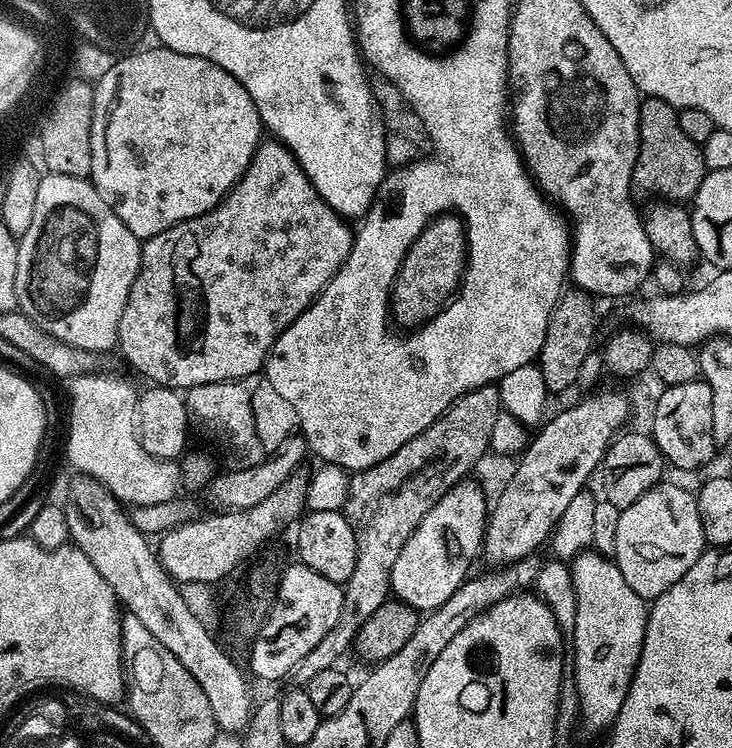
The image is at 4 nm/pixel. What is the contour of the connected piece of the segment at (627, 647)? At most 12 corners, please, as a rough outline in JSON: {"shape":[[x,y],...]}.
{"shape":[[596,550],[571,561],[570,676],[588,732],[611,729],[649,605]]}

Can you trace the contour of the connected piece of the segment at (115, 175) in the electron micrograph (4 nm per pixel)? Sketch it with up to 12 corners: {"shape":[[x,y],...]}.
{"shape":[[163,46],[95,81],[92,175],[141,242],[221,204],[246,86]]}

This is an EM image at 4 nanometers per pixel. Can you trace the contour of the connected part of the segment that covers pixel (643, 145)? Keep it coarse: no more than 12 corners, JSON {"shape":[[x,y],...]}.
{"shape":[[644,96],[632,186],[688,202],[706,175],[704,149],[679,111]]}

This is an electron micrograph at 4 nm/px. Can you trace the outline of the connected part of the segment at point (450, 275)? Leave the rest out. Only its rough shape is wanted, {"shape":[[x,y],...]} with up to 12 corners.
{"shape":[[437,216],[392,284],[390,316],[427,324],[464,279],[466,229]]}

